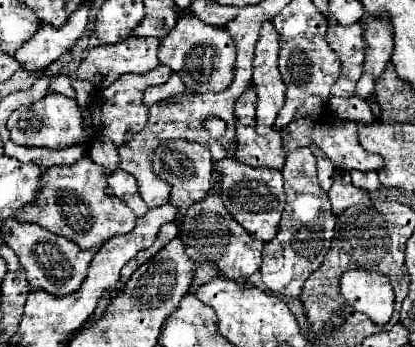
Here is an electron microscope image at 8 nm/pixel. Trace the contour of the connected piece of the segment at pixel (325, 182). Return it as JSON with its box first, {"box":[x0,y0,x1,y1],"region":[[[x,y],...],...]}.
{"box":[317,161,335,192],"region":[[[320,161],[317,162],[318,182],[322,189],[324,189],[326,192],[329,191],[333,183],[332,176],[335,173],[335,169],[328,169],[331,167],[331,163],[320,163]]]}

